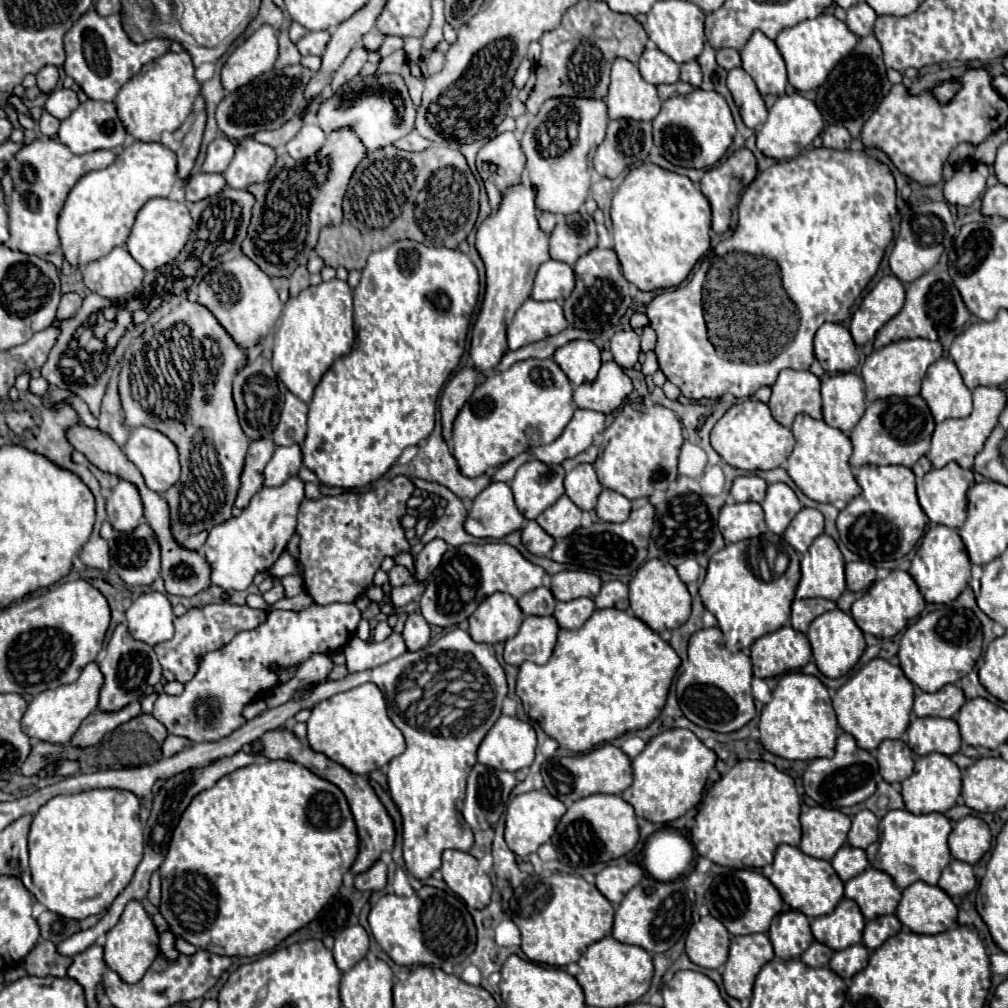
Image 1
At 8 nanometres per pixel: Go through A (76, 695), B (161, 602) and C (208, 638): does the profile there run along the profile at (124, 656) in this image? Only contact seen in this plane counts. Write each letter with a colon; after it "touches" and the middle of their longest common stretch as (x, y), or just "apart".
A: touches (102, 682)
B: touches (137, 639)
C: touches (158, 660)

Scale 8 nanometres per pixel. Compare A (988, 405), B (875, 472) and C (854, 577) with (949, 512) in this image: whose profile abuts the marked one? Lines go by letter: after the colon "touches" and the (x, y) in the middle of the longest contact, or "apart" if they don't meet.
A: touches (952, 461)
B: touches (922, 509)
C: apart

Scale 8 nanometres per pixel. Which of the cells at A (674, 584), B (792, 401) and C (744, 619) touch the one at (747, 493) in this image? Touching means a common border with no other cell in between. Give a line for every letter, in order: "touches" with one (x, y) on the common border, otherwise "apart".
A: apart
B: apart
C: apart

